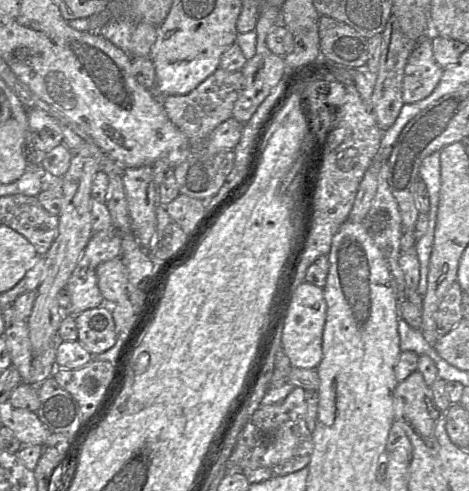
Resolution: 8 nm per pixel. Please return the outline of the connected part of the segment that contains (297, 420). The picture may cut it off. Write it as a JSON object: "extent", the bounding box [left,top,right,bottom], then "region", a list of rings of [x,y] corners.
{"extent":[229,389,313,475],"region":[[[294,389],[282,401],[260,405],[251,415],[229,456],[229,471],[266,467],[274,475],[286,475],[307,467],[313,452],[312,432],[306,422],[305,390]]]}

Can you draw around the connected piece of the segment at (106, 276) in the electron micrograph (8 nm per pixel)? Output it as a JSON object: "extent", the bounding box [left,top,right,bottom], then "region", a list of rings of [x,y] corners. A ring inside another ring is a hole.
{"extent":[96,258,128,303],"region":[[[122,258],[101,263],[96,269],[99,290],[104,299],[117,303],[128,298],[128,270]]]}

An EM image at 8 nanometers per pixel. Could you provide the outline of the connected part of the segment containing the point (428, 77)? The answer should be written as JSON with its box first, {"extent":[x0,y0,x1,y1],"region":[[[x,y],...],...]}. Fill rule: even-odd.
{"extent":[402,36,443,104],"region":[[[430,36],[422,38],[411,52],[405,66],[402,82],[404,104],[413,104],[428,97],[443,74],[435,61]]]}

